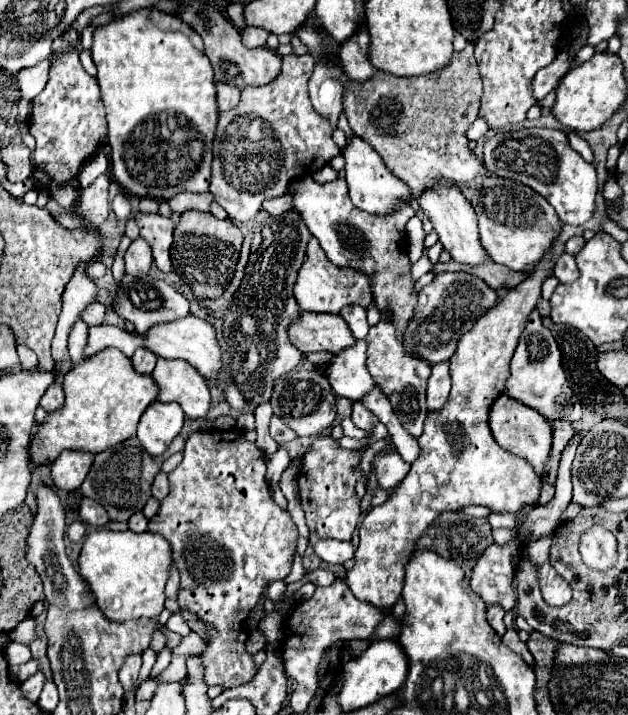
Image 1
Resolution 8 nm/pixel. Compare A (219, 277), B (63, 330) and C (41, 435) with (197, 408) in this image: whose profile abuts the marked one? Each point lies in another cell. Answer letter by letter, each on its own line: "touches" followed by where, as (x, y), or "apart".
A: apart
B: apart
C: touches (156, 384)

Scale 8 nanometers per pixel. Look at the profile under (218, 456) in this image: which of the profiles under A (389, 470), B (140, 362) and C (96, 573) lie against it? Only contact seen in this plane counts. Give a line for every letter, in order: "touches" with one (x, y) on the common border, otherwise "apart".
A: apart
B: apart
C: touches (165, 539)

